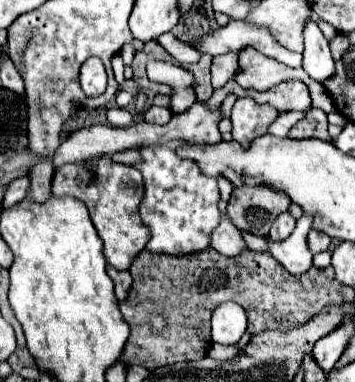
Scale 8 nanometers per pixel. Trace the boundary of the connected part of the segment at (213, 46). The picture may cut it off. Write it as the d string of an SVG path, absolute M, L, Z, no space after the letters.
M230 20L228 26L208 32L202 38L198 38L196 42L192 42L192 48L196 48L202 54L210 54L210 56L238 52L248 46L256 48L264 56L280 60L282 64L286 64L290 68L302 66L302 56L298 52L290 52L290 50L282 48L274 40L274 36L270 36L270 32L266 32L266 28L258 28L258 24L250 24L250 22Z

